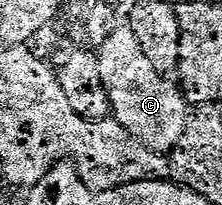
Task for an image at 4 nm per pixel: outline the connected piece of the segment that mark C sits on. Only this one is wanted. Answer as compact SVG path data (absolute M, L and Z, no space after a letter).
M128 24L111 31L96 50L99 59L99 75L103 75L103 87L107 87L109 107L112 116L139 143L151 147L156 153L170 154L173 148L183 139L187 102L185 94L170 78L159 75L155 66L143 55L139 39Z

